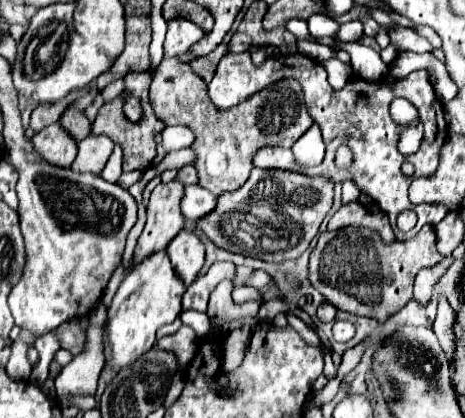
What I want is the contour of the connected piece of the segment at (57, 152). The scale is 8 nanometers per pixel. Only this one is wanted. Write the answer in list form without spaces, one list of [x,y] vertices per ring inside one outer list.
[[[59,124],[43,128],[31,138],[31,142],[41,158],[45,158],[45,162],[57,164],[61,168],[69,168],[73,164],[73,158],[77,156],[77,142],[69,134],[65,134]]]

